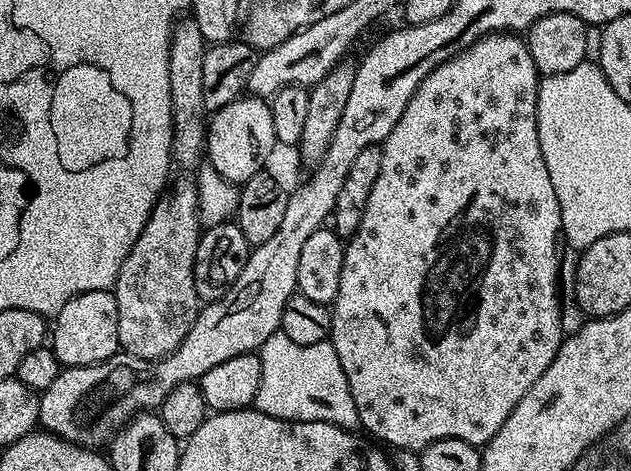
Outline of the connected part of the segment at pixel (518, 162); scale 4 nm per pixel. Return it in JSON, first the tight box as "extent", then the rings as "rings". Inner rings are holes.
{"extent":[328,33,564,453],"rings":[[[495,33],[486,35],[483,39],[477,39],[470,47],[458,52],[454,58],[434,70],[426,80],[418,86],[418,91],[408,101],[408,109],[400,117],[388,133],[386,142],[381,144],[382,161],[380,163],[380,177],[376,177],[376,185],[372,185],[372,193],[368,195],[368,205],[364,209],[364,217],[360,221],[358,232],[349,237],[345,244],[344,269],[340,273],[340,289],[332,304],[332,318],[330,320],[330,333],[328,341],[336,349],[336,357],[340,357],[340,365],[344,365],[344,377],[348,377],[348,389],[352,393],[352,401],[356,401],[358,421],[363,432],[371,431],[375,440],[381,441],[387,448],[394,447],[398,451],[413,451],[420,453],[428,445],[432,445],[441,439],[459,439],[465,443],[471,443],[476,448],[481,448],[496,433],[500,433],[500,425],[508,421],[512,409],[540,381],[544,369],[552,365],[552,361],[558,355],[558,350],[564,338],[562,331],[562,299],[558,296],[558,278],[562,275],[562,247],[564,248],[564,236],[562,233],[562,218],[560,217],[560,201],[556,197],[556,189],[552,189],[552,177],[548,177],[548,165],[544,161],[544,153],[540,149],[540,137],[538,136],[538,85],[540,76],[536,65],[532,61],[527,40],[514,33]]]}

